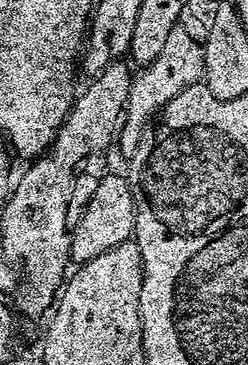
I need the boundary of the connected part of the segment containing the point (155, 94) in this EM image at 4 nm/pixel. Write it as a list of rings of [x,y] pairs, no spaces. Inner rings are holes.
[[[181,26],[174,28],[172,34],[168,34],[164,50],[160,50],[160,58],[145,65],[139,71],[142,73],[134,76],[134,84],[130,88],[130,99],[127,100],[124,109],[124,123],[120,128],[120,144],[122,140],[122,148],[126,154],[133,153],[134,147],[142,141],[148,125],[161,112],[162,107],[180,90],[195,83],[203,75],[205,66],[206,54],[200,41],[190,36],[188,30]]]

